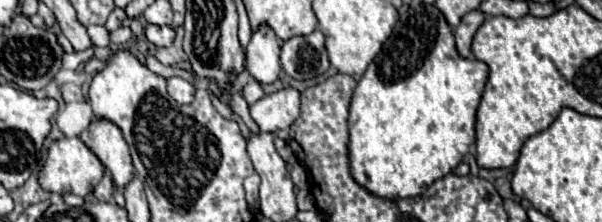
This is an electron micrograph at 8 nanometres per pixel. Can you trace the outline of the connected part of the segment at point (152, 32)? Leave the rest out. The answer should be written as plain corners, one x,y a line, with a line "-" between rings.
146,25
146,37
150,43
154,43
156,47
168,47
172,45
174,41
174,29
164,25
164,27
158,27
158,25

